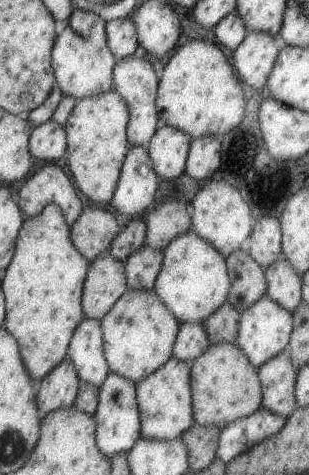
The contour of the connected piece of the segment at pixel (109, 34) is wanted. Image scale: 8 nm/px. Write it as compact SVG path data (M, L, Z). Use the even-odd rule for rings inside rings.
M129 17L106 23L106 37L115 61L131 57L139 47L135 23Z

